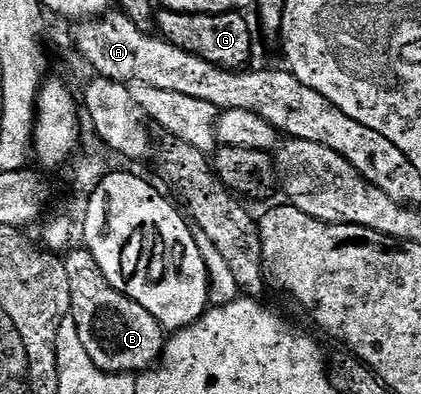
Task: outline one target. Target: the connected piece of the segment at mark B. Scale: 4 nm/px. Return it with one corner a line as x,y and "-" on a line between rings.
73,250
64,258
70,289
70,312
80,342
88,356
92,356
92,364
109,374
137,375
151,369
161,359
166,344
167,335
162,326
148,308
140,308
136,300
108,284
104,272
100,272
100,264
96,264
89,250

